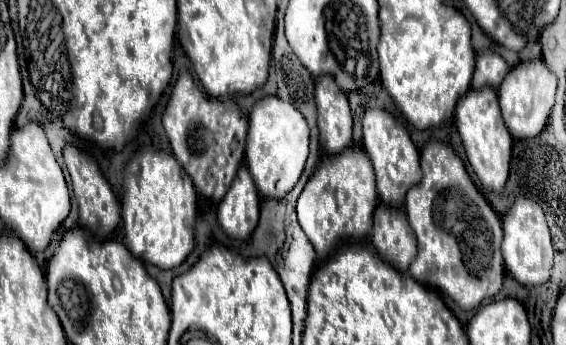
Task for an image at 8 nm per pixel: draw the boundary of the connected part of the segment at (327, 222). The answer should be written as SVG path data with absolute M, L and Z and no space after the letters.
M350 147L346 151L342 151L338 157L322 157L318 169L314 171L314 175L310 177L310 181L306 183L302 195L298 197L298 221L300 227L304 229L304 233L308 235L310 243L314 245L316 253L320 257L328 255L328 249L332 247L332 243L338 237L356 237L356 239L364 239L370 233L370 221L372 221L372 213L376 209L378 203L378 191L376 188L375 174L372 165L370 165L370 157L366 157L366 151L360 147Z

